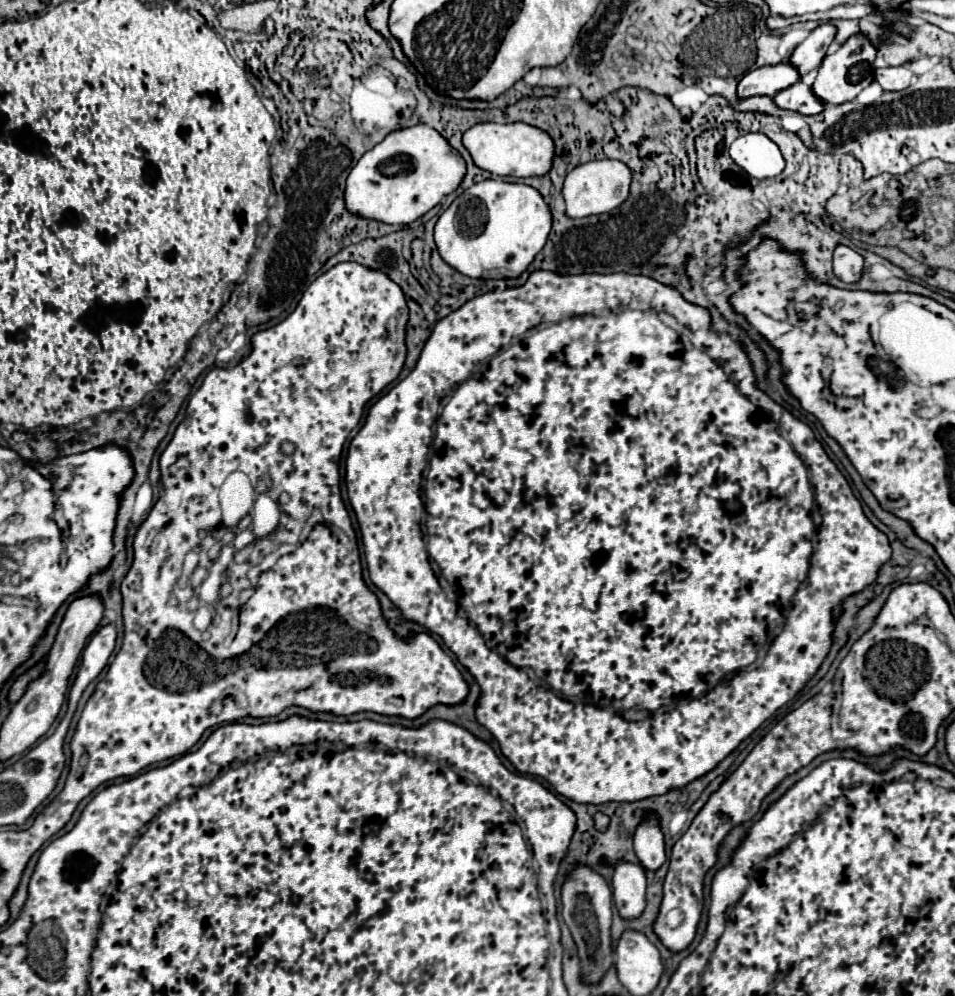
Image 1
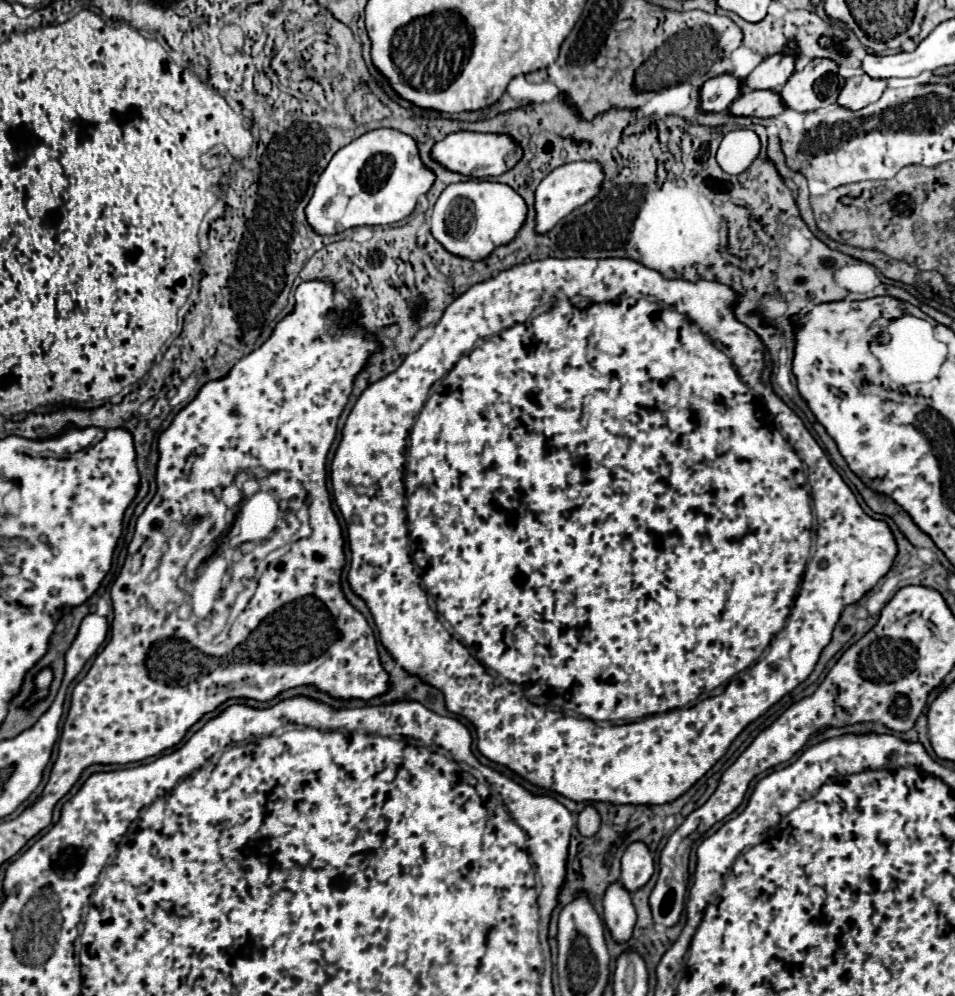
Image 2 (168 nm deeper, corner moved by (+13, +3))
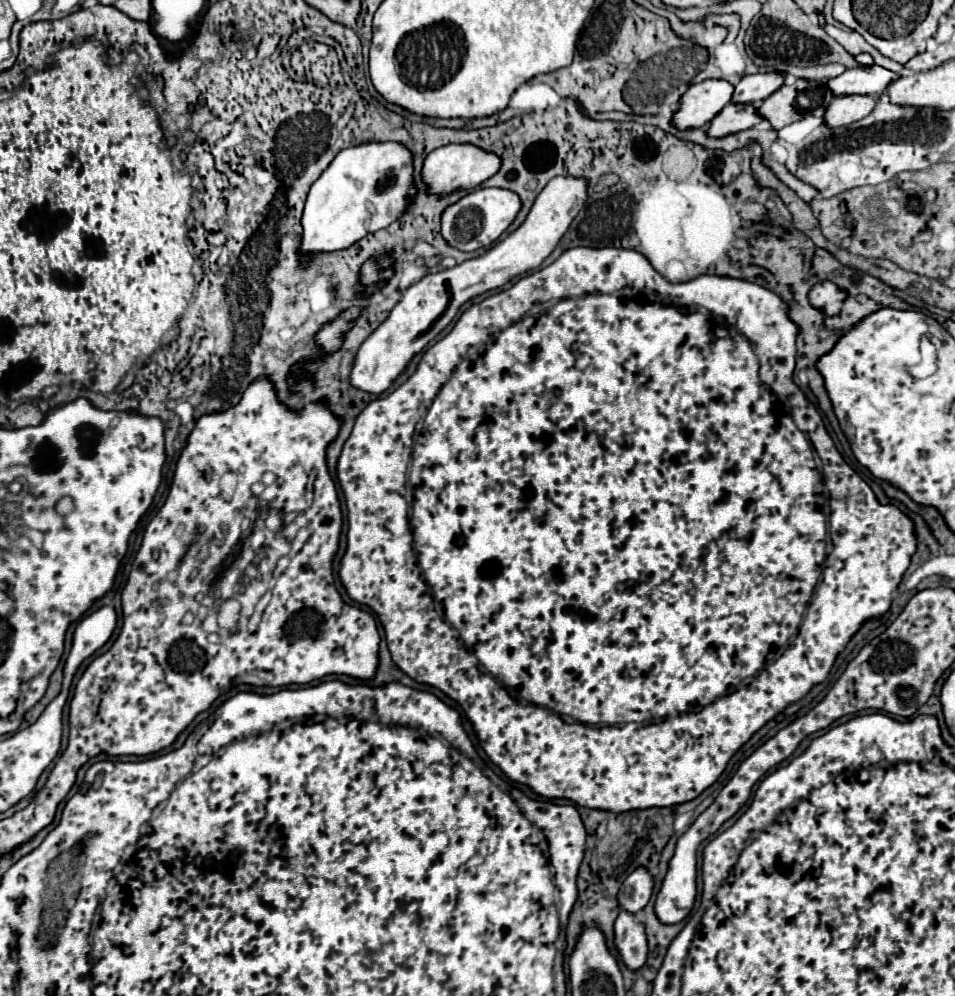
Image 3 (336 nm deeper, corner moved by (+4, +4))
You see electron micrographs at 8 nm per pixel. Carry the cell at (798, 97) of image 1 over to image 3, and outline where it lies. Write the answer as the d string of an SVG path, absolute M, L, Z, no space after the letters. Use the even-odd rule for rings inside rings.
M729 103L723 107L723 111L711 121L711 127L707 133L711 137L725 137L749 127L755 127L761 121L761 115L757 115L757 107L753 103Z

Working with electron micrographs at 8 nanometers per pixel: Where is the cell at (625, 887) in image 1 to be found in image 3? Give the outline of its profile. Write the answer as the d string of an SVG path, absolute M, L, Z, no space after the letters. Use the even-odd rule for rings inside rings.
M621 911L615 921L615 945L623 963L629 969L639 969L647 959L645 927L635 921L635 915Z

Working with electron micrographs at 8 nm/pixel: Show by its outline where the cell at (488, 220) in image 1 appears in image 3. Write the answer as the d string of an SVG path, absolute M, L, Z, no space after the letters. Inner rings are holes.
M501 187L491 189L475 189L461 197L457 203L449 205L441 215L441 233L451 247L459 251L477 251L481 247L489 247L501 233L515 221L521 209L521 199L517 193Z

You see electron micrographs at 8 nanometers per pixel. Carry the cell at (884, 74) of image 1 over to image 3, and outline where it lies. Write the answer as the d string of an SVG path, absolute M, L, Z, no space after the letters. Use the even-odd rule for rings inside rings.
M841 95L841 99L833 99L831 101L831 105L827 107L827 111L825 111L825 123L829 125L829 127L843 127L843 125L849 125L849 123L855 123L855 121L859 121L859 119L863 119L863 117L867 117L871 111L873 111L873 107L877 105L877 97L875 95Z

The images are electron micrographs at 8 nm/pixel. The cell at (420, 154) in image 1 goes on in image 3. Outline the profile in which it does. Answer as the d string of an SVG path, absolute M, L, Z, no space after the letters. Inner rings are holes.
M369 141L355 147L347 147L331 161L331 165L321 173L321 177L313 183L305 211L303 211L303 239L301 251L303 253L319 253L319 251L337 251L345 249L367 233L375 233L383 227L389 227L397 221L413 203L417 195L417 185L413 181L413 153L403 143L393 141Z

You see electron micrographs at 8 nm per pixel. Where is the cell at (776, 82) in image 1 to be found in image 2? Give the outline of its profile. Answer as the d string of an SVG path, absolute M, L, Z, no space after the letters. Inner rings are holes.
M730 74L710 78L700 88L700 110L702 112L724 112L732 100L740 96L740 80Z

